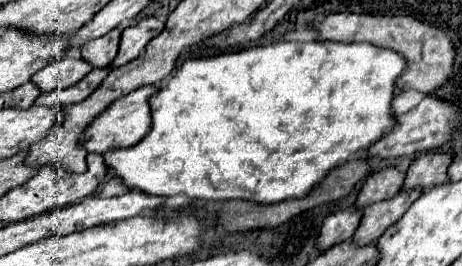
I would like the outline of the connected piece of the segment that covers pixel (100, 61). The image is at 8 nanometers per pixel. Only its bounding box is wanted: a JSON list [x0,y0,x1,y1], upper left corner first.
[82,27,122,67]

